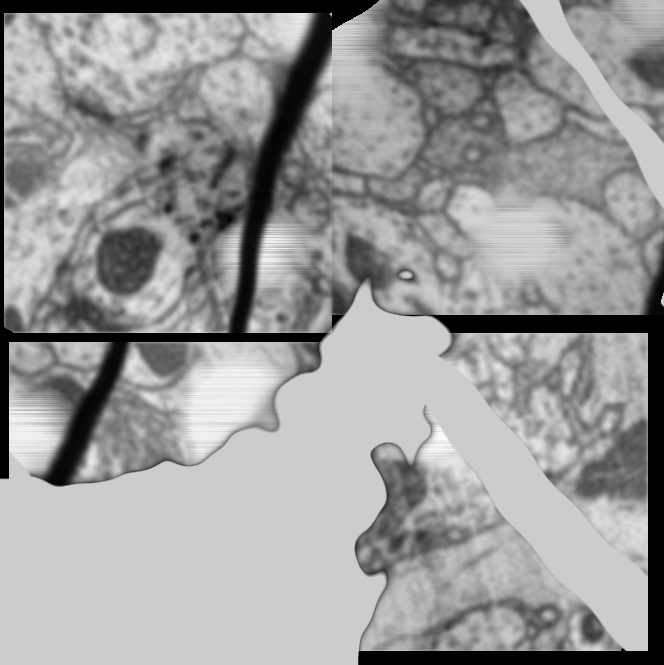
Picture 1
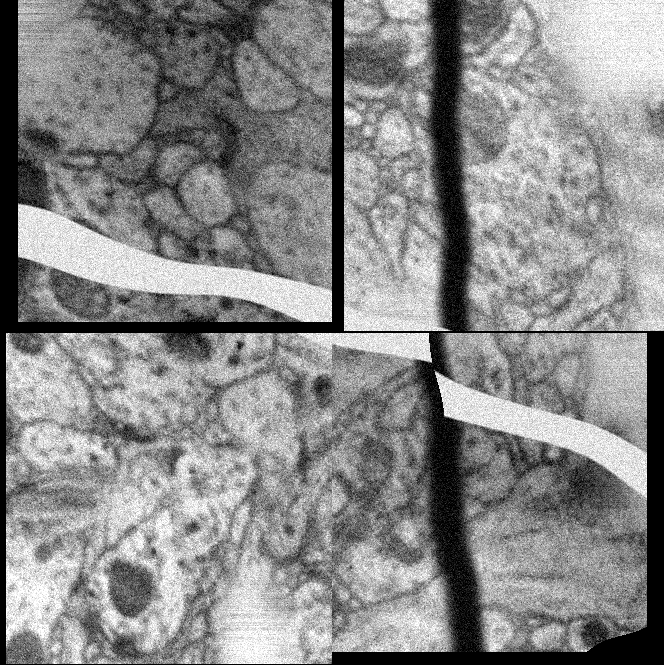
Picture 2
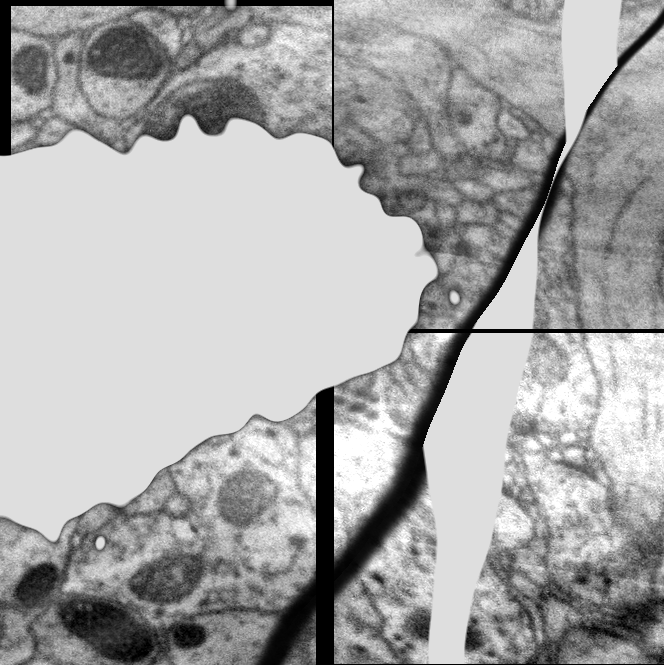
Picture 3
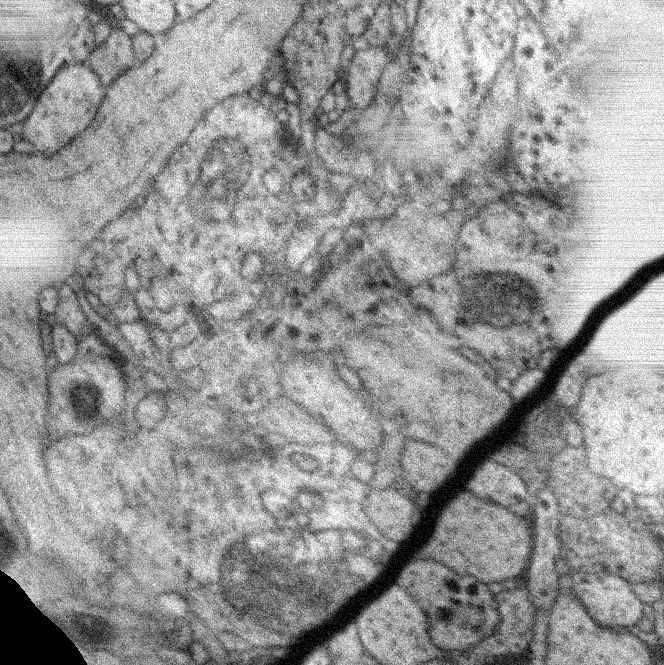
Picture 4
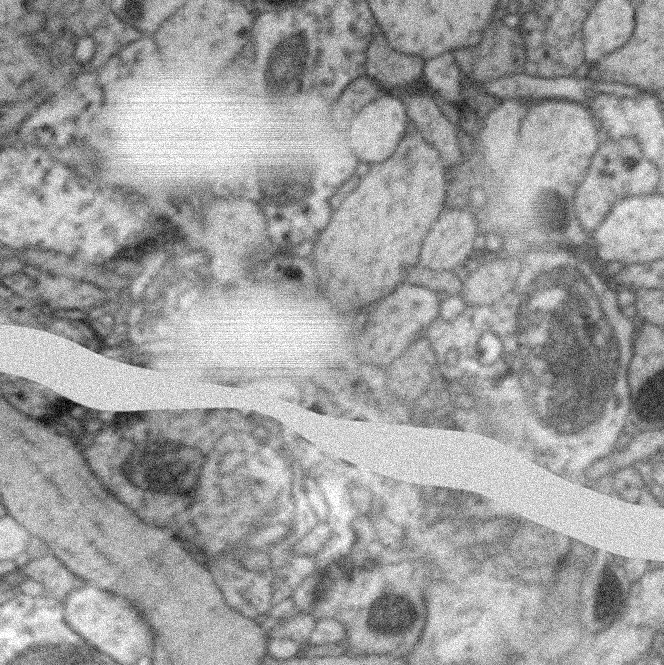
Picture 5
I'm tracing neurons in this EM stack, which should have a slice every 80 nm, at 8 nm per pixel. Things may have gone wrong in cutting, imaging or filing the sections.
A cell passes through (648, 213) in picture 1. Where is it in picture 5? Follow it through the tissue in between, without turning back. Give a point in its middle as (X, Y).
(449, 242)

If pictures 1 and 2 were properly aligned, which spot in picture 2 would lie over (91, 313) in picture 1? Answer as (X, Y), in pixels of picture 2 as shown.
(107, 632)

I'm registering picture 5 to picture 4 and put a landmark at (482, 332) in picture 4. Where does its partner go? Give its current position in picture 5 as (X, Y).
(318, 183)

